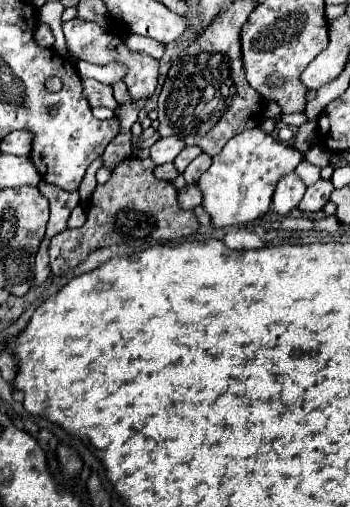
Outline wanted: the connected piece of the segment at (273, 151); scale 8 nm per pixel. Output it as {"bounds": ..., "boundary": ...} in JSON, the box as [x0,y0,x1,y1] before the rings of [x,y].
{"bounds":[198,127,302,227],"boundary":[[[260,127],[234,135],[224,149],[212,159],[208,171],[198,179],[202,191],[202,209],[212,217],[214,227],[244,225],[268,213],[278,181],[292,173],[302,161],[302,153],[280,143]]]}

